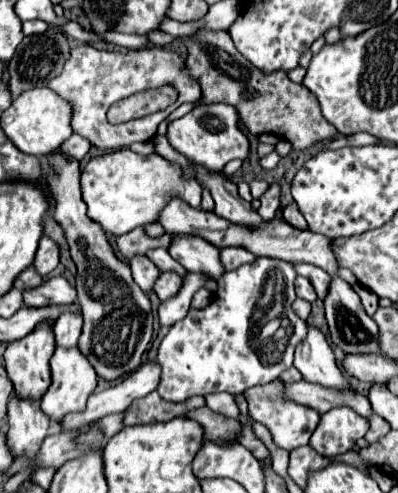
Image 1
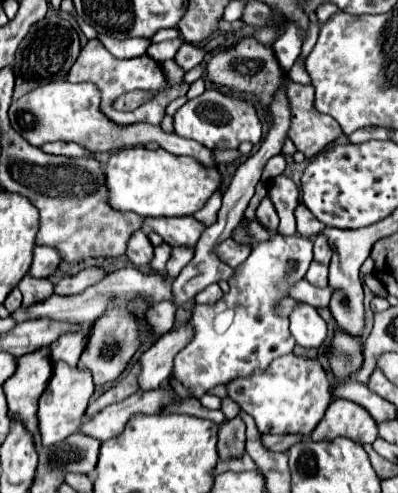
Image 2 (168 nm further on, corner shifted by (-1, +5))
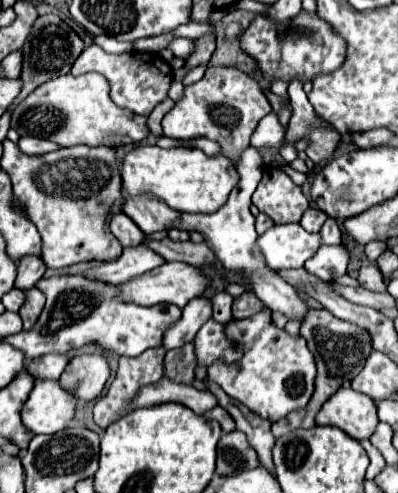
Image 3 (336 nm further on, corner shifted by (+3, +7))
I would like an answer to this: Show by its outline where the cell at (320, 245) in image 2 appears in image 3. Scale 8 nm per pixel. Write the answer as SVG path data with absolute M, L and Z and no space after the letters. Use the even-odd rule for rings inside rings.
M332 217L326 219L326 223L324 223L320 235L322 235L322 243L326 243L326 245L342 243L342 231L340 231L340 225L338 225L338 221L332 219Z

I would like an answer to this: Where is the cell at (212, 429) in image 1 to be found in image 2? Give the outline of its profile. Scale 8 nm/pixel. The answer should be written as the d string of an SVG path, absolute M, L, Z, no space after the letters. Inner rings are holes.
M240 417L226 419L218 429L218 455L220 459L230 459L244 453L246 427Z

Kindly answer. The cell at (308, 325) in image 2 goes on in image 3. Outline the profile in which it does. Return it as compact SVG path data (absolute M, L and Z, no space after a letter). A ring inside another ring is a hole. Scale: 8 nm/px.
M248 147L244 153L242 153L242 159L238 163L238 173L240 173L240 181L238 185L232 189L228 201L218 209L214 211L212 215L192 215L192 213L182 213L178 217L178 221L174 221L176 229L182 229L182 231L198 231L204 235L204 241L208 243L208 247L214 251L216 259L224 265L224 269L228 271L234 271L234 273L240 273L242 277L248 277L244 281L248 281L246 285L254 291L254 295L266 305L270 307L272 311L280 311L284 313L288 319L300 319L304 321L304 315L308 311L308 307L304 305L304 301L298 297L296 289L292 289L292 285L284 283L276 271L272 271L260 249L256 247L256 229L254 229L254 215L250 213L250 197L256 189L256 185L260 183L260 177L262 177L262 157L260 157L260 151L254 149L254 147Z

